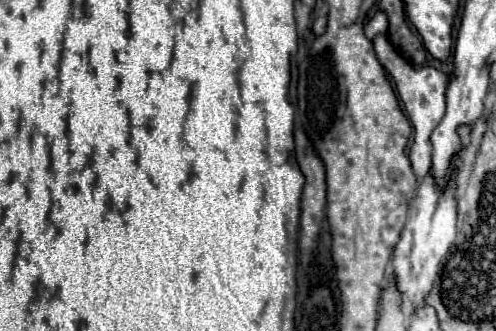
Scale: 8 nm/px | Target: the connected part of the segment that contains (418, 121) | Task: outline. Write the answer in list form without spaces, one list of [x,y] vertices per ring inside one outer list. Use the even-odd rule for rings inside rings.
[[[384,34],[376,36],[372,42],[374,42],[374,50],[376,50],[376,56],[378,56],[380,64],[392,76],[392,80],[396,84],[396,90],[398,90],[398,96],[404,102],[408,118],[414,126],[414,144],[410,148],[408,158],[410,158],[410,164],[412,164],[412,170],[414,170],[416,178],[422,180],[422,178],[428,176],[428,172],[432,168],[432,142],[430,142],[430,136],[432,136],[434,128],[438,126],[438,122],[442,120],[444,110],[446,110],[444,92],[446,92],[448,76],[444,76],[440,70],[430,68],[430,66],[418,66],[416,68],[412,64],[406,64],[406,60],[402,60],[402,56],[398,56],[398,52],[394,52],[394,48],[390,48],[390,42],[386,40]]]

